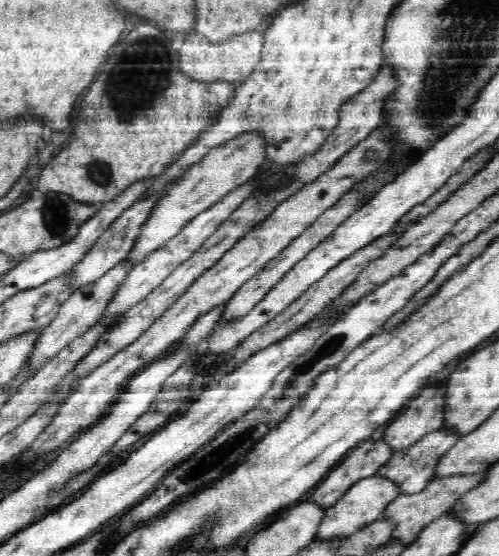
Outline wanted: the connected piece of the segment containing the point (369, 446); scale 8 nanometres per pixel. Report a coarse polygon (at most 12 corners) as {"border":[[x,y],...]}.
{"border":[[382,439],[355,448],[313,490],[330,507],[395,452]]}

